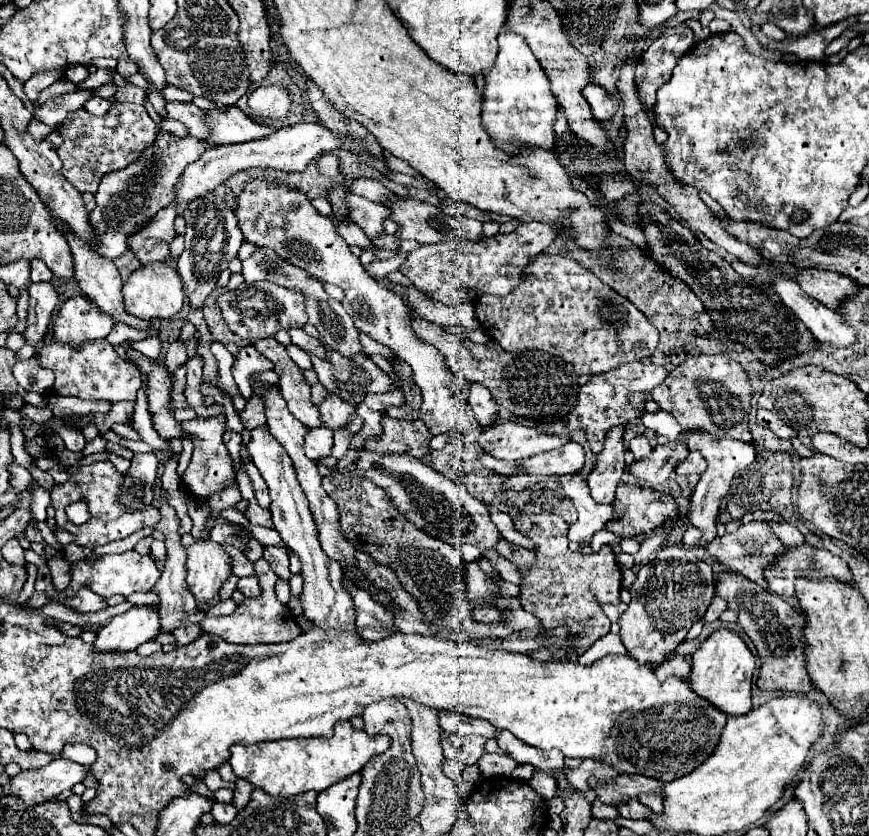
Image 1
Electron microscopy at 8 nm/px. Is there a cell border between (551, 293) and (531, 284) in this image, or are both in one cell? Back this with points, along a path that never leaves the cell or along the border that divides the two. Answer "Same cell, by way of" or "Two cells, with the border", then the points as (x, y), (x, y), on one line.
Same cell, by way of (542, 284)

